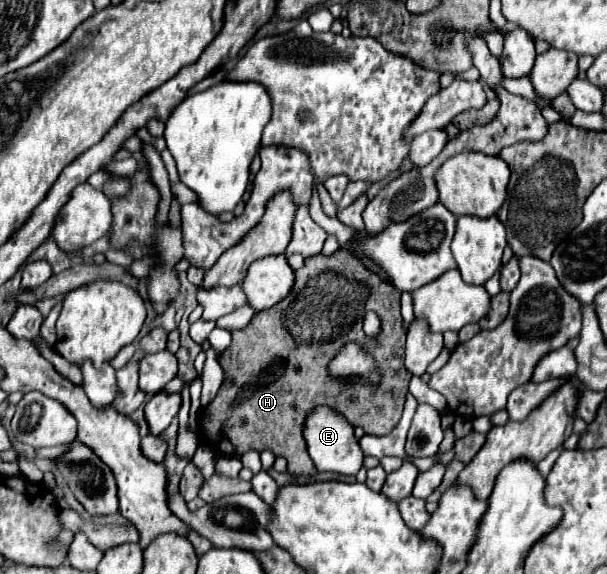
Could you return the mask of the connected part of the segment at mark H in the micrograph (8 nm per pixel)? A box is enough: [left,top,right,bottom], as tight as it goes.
[200,250,412,474]

